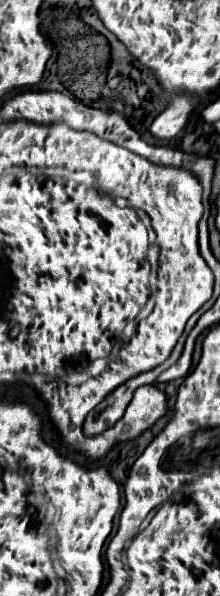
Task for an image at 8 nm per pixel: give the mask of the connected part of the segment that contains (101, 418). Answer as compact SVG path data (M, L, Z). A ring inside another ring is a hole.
M143 372L131 380L127 380L125 384L121 384L115 392L111 392L101 404L97 404L85 418L83 424L83 432L85 436L97 436L101 432L105 432L105 428L111 428L125 412L125 408L129 406L129 400L133 398L133 392L143 386L155 382L155 374Z

